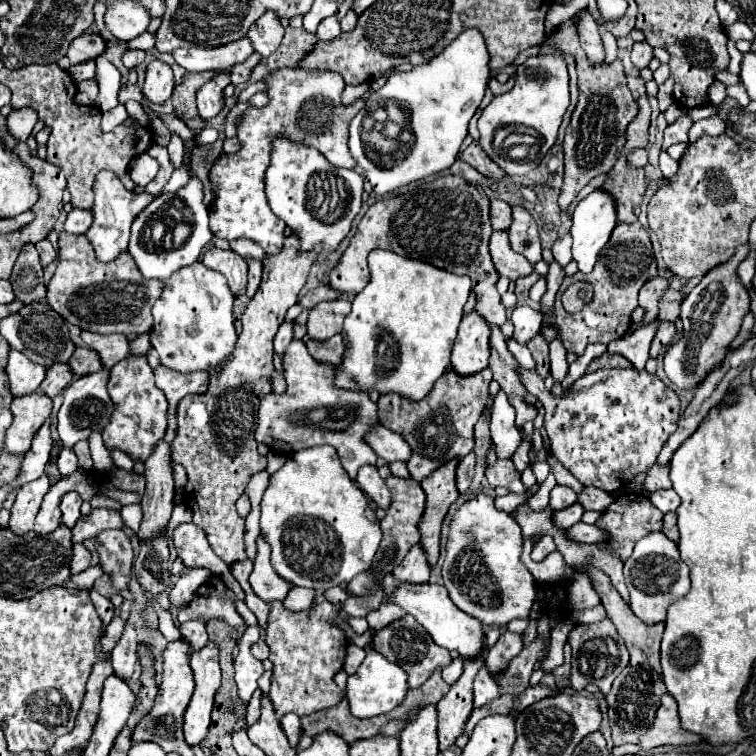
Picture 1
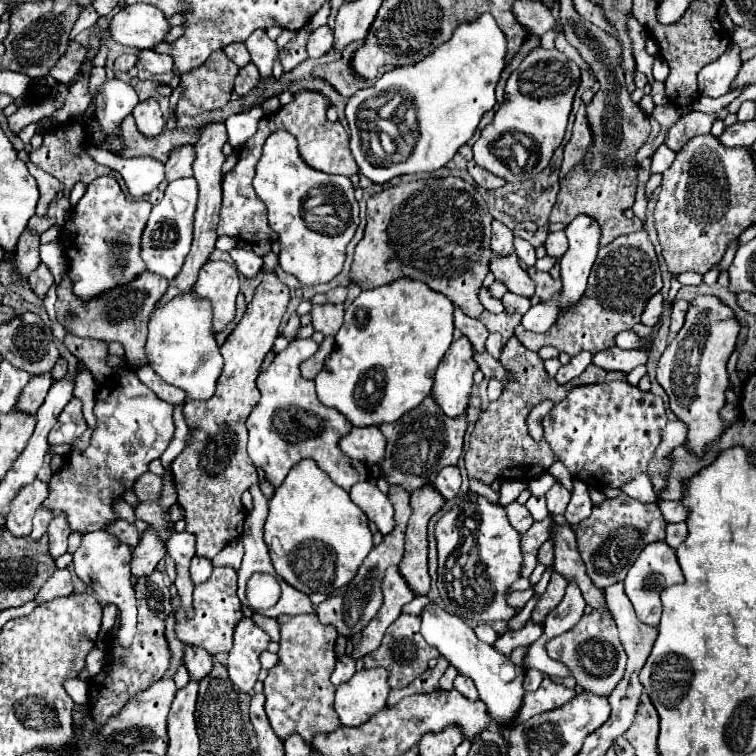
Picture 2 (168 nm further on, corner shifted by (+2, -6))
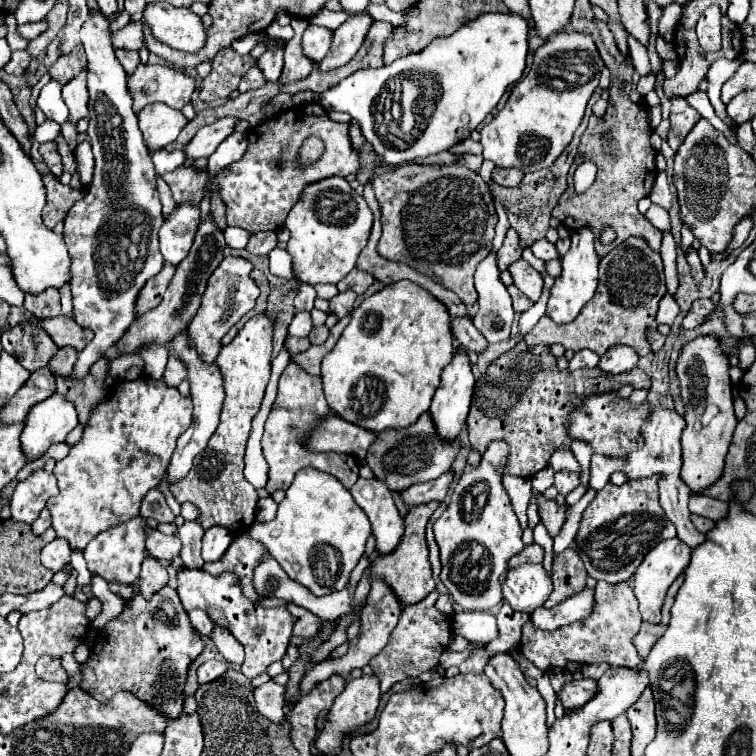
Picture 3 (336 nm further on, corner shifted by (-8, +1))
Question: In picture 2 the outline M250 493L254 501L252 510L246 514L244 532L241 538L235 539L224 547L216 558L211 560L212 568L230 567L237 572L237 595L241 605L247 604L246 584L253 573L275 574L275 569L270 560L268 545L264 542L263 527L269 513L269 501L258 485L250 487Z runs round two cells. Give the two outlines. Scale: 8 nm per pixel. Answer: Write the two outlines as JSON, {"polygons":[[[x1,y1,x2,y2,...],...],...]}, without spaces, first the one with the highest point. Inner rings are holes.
{"polygons":[[[258,485,250,487,254,501,252,510,246,514,244,532,241,540,244,556,237,572,237,595,241,605,247,604,246,584,253,573,275,574,270,560,268,545,264,542,263,527,269,513,269,501]],[[241,538,235,539,228,543,228,546,224,547,223,551,216,555,216,558,211,560,212,568,230,567,232,570,239,572,244,552]]]}

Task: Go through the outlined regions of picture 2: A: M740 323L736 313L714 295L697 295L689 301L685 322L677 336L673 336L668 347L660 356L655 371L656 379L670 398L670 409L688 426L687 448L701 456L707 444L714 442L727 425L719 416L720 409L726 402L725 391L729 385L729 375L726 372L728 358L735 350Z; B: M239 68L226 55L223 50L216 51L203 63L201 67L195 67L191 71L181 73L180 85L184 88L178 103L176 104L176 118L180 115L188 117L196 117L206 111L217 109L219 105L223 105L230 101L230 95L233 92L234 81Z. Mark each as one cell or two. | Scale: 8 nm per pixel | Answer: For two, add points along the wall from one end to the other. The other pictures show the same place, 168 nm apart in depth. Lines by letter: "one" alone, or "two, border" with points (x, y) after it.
A: one
B: one

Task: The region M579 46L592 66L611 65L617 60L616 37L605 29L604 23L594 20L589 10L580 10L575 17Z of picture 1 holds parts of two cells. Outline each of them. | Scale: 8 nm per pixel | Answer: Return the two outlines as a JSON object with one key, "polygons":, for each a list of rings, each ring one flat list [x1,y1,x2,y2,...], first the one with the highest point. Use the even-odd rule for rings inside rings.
{"polygons":[[[580,10,575,17,579,46,592,66,601,65,605,58,605,48,599,32,599,23,589,10]],[[599,23,599,32,601,35,601,39,605,48,605,58,604,62,605,65,611,65,613,61,617,60,617,44,616,44,616,37,612,32,609,32,605,29,604,23]]]}

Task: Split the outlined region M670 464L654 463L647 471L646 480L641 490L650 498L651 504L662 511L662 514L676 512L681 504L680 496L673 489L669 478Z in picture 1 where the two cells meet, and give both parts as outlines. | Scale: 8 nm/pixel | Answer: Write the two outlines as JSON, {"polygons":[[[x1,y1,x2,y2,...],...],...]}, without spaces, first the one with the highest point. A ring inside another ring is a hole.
{"polygons":[[[658,462,654,463,647,471,648,475,646,475,646,480,640,491,653,493,653,491,673,488,669,478,669,471,670,464,659,465]],[[673,488,653,491,653,493,644,492,644,495,650,498,651,504,662,511,662,514,676,512,681,504,680,496]]]}

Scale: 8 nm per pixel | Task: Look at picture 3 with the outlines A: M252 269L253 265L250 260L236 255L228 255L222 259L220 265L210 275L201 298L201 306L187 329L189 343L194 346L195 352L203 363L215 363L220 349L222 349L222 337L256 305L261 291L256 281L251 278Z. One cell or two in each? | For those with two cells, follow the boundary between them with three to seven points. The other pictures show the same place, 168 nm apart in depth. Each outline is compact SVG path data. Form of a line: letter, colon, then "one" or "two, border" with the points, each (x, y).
A: one

